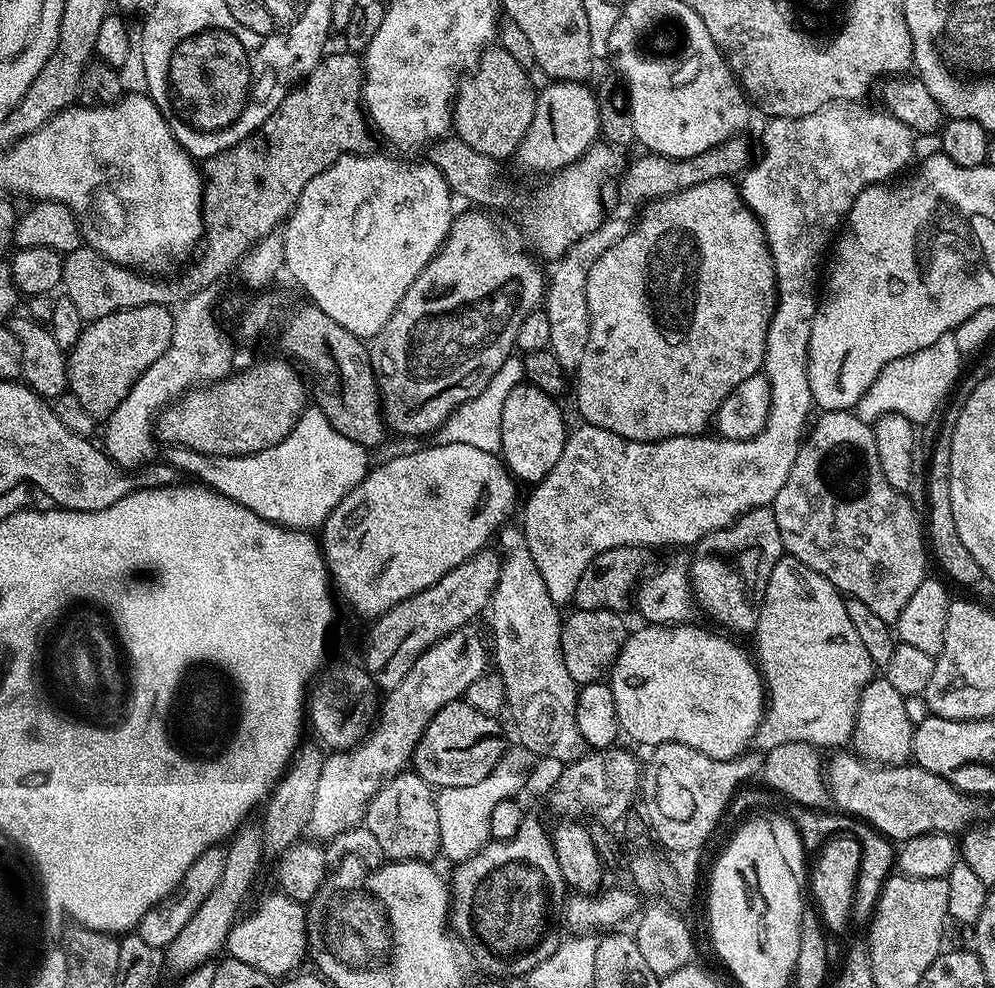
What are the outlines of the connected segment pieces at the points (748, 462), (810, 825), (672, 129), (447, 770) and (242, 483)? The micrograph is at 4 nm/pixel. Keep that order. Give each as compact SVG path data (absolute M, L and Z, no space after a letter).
M829 106L818 109L814 114L806 114L801 117L786 118L785 116L777 116L769 119L767 121L768 125L764 128L764 153L761 154L760 161L757 164L755 161L743 173L742 179L738 184L744 206L750 209L757 220L764 225L764 237L768 243L768 250L772 255L774 274L776 275L776 309L772 314L772 321L768 324L764 367L762 369L763 375L770 382L770 398L772 399L770 402L770 414L766 418L766 426L757 436L749 440L677 438L675 440L651 440L645 444L637 440L627 440L610 430L602 430L593 424L581 423L579 425L580 428L574 429L573 432L571 429L567 433L564 445L562 446L562 458L558 458L558 462L554 462L554 470L550 470L550 474L546 474L546 478L529 491L532 493L529 494L528 501L525 504L523 501L522 504L522 512L524 508L522 527L526 542L530 546L530 554L534 558L534 566L538 566L538 574L542 574L542 582L546 582L546 590L550 590L550 598L554 598L554 602L558 606L565 606L564 604L568 606L573 603L573 596L578 587L579 576L590 566L592 560L598 558L606 550L614 550L615 548L644 548L649 546L648 544L664 544L667 540L673 540L676 544L694 546L706 534L710 534L719 528L725 528L728 524L733 524L743 512L749 512L751 508L769 507L774 497L778 494L778 490L782 490L783 484L786 483L786 477L790 474L790 466L794 466L794 458L798 454L800 445L806 435L806 429L810 424L810 417L814 412L812 395L810 394L810 382L808 381L808 346L810 326L812 325L812 319L816 313L818 303L818 284L816 288L816 279L819 276L821 279L822 276L819 268L820 259L824 256L823 248L828 243L828 247L833 243L834 233L845 223L854 198L863 188L869 184L883 184L891 181L905 171L903 168L908 163L910 163L909 165L913 163L913 131L900 122L898 118L889 115L884 110L871 112L868 108L860 107L864 106Z
M799 806L791 809L792 820L800 831L800 840L811 850L823 848L827 840L837 834L855 836L860 844L860 869L856 875L856 893L852 899L852 920L860 923L860 926L867 925L872 918L872 911L876 909L876 903L880 897L882 886L887 882L889 876L893 875L897 867L896 853L893 841L883 836L877 828L871 824L865 824L863 820L857 820L855 816L849 816L839 810L817 810L814 808L801 808Z
M697 21L688 42L690 54L684 64L647 64L636 68L631 62L624 64L624 76L628 79L626 95L628 109L634 118L634 134L639 143L644 143L649 153L657 156L669 156L672 160L694 158L694 154L702 154L722 142L739 137L740 132L748 124L748 108L750 101L739 80L731 68L723 52L710 38L710 30L706 30L706 22Z
M463 699L442 706L412 751L411 767L436 790L474 786L482 782L482 778L486 778L486 774L498 766L506 751L504 732L498 721L496 716L487 716L482 714L482 710L474 710L474 706L465 704Z
M315 406L305 407L298 422L290 434L282 438L282 442L249 456L204 456L201 452L175 446L169 447L167 451L166 463L177 473L189 472L192 475L189 477L246 506L246 510L258 514L258 518L293 530L319 529L334 506L338 506L338 502L342 502L342 498L346 498L346 494L350 494L350 490L354 490L354 486L358 486L358 482L362 482L370 471L370 456L364 447L358 442L350 442L346 434L338 434L338 430L330 426L326 414L322 414Z

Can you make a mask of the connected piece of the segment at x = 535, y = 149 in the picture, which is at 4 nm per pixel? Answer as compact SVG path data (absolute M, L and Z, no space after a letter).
M562 80L545 85L544 89L539 89L532 125L516 149L514 160L532 172L548 174L573 164L597 143L600 136L600 101L597 93L593 89L591 92L584 82Z

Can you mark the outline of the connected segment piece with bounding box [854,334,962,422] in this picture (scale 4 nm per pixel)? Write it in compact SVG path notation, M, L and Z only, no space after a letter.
M952 334L938 338L934 346L926 350L918 350L914 354L906 354L906 358L894 358L874 378L870 390L862 394L860 403L854 411L861 420L875 422L886 414L902 414L902 418L913 422L928 420L941 411L951 391L956 387L962 376L960 368L960 352Z

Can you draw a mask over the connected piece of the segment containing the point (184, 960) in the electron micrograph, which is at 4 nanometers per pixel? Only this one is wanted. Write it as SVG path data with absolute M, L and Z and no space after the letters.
M241 826L232 833L226 844L226 866L222 869L218 886L214 886L214 891L207 896L206 902L194 910L194 918L186 922L186 927L179 932L178 938L174 938L174 942L170 942L166 949L166 956L174 967L184 968L183 970L199 968L201 964L209 963L213 959L211 956L219 957L225 951L230 930L242 912L240 903L252 882L260 856L263 857L265 853L259 827L248 827Z

